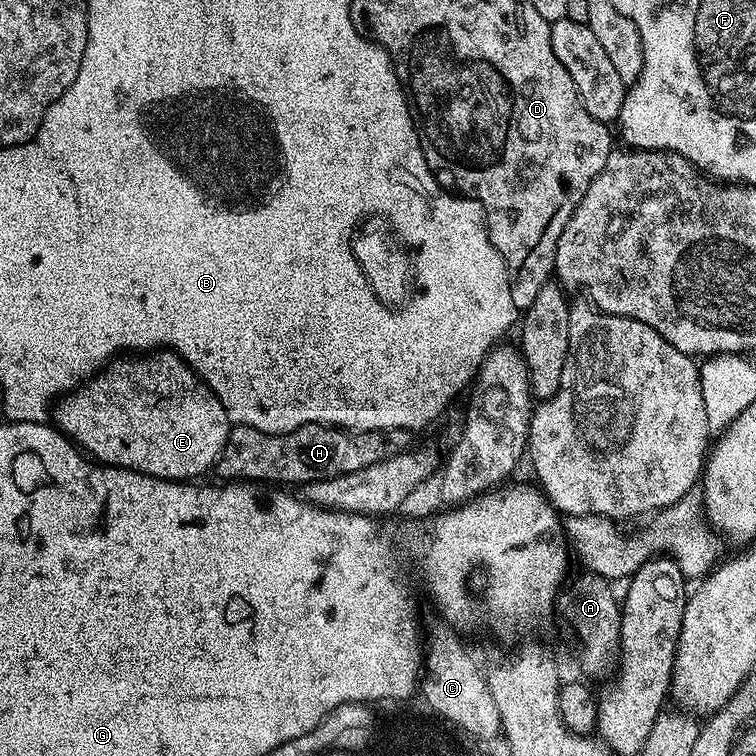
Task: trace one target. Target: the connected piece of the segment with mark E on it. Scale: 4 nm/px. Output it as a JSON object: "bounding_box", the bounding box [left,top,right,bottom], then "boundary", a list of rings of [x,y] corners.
{"bounding_box":[54,350,230,482],"boundary":[[[156,350],[147,358],[116,358],[103,369],[102,374],[97,374],[91,380],[80,385],[74,392],[67,393],[55,401],[54,404],[55,427],[58,428],[69,440],[75,442],[91,459],[117,468],[129,468],[135,472],[141,472],[143,476],[157,476],[163,480],[183,480],[185,482],[195,481],[203,472],[211,473],[217,460],[220,459],[222,450],[226,446],[226,438],[230,421],[222,402],[207,388],[192,371],[192,367],[171,350]]]}

